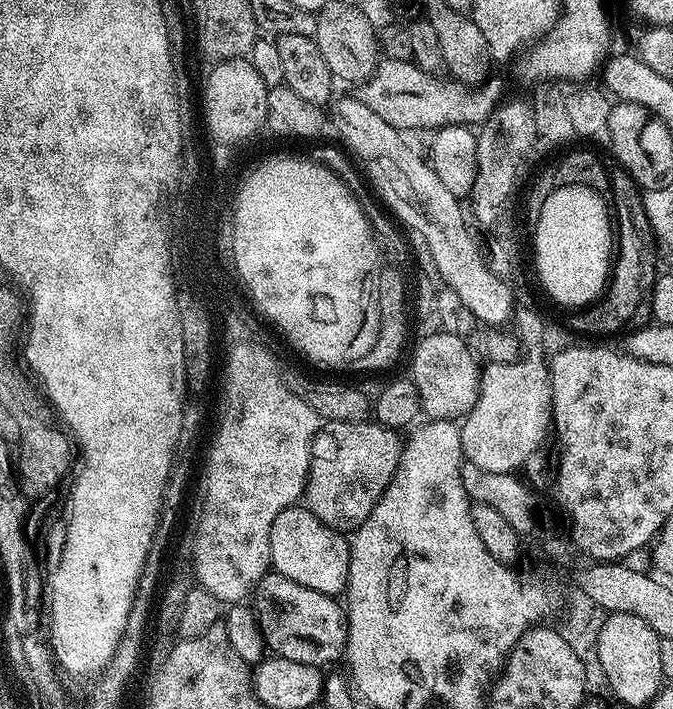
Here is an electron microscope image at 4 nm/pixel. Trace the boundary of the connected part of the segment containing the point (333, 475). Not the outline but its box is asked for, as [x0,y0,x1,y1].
[303,420,402,534]

